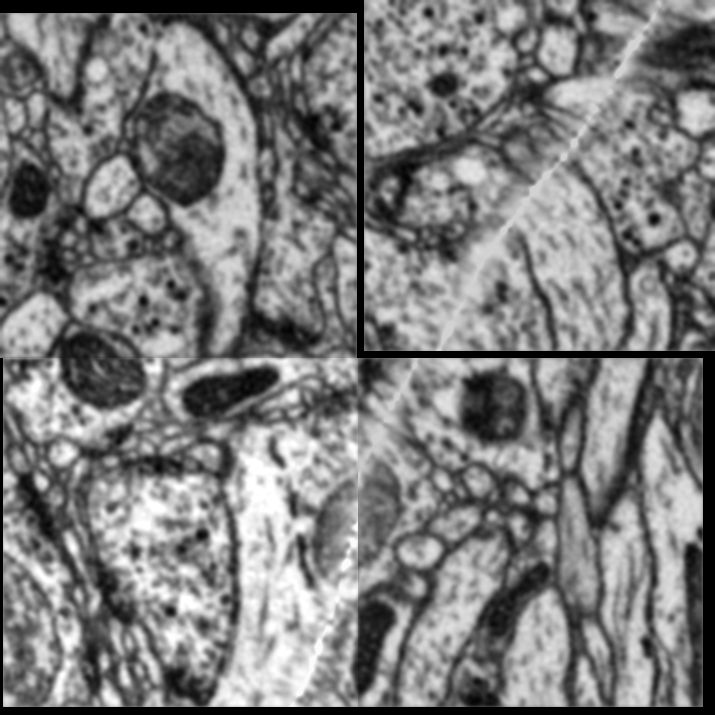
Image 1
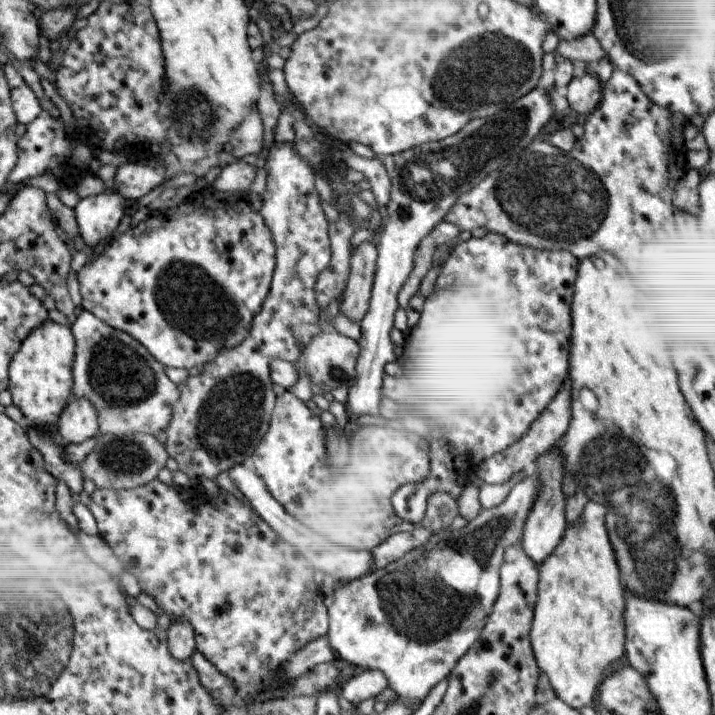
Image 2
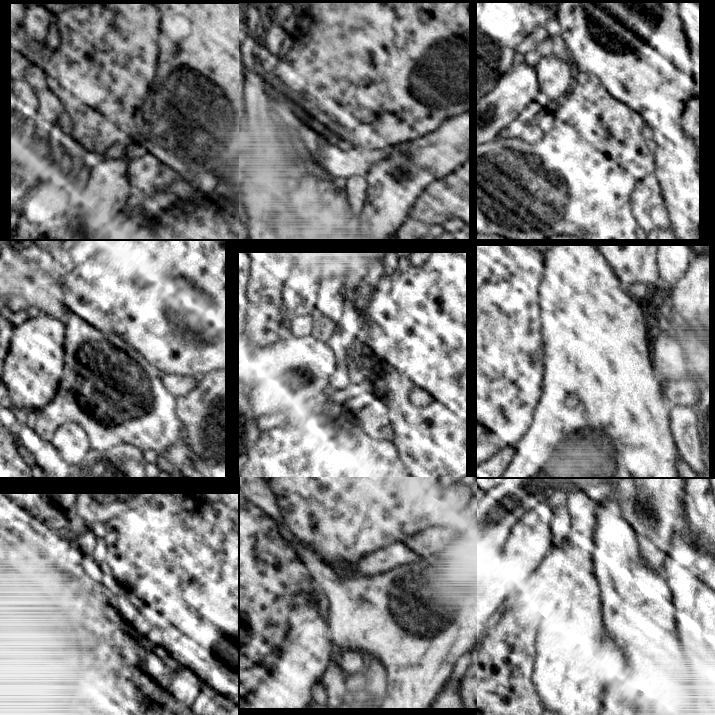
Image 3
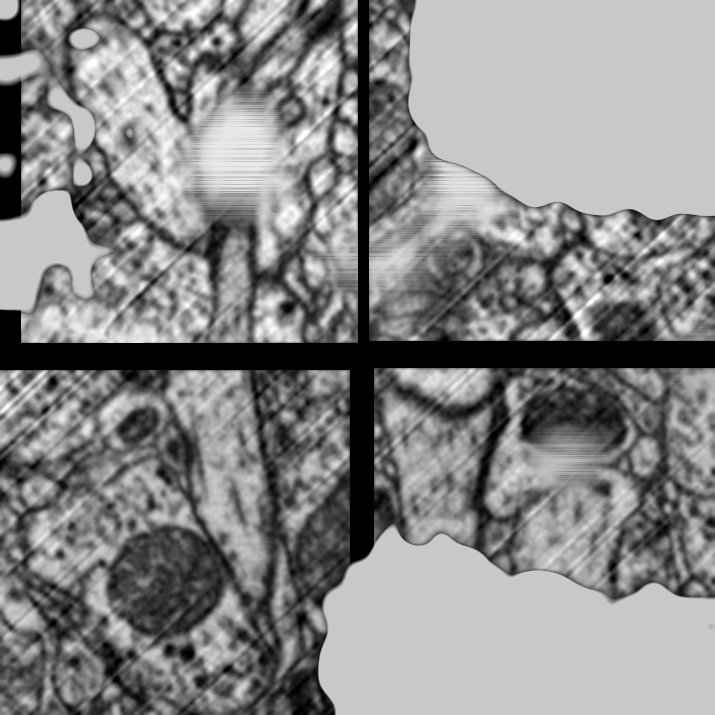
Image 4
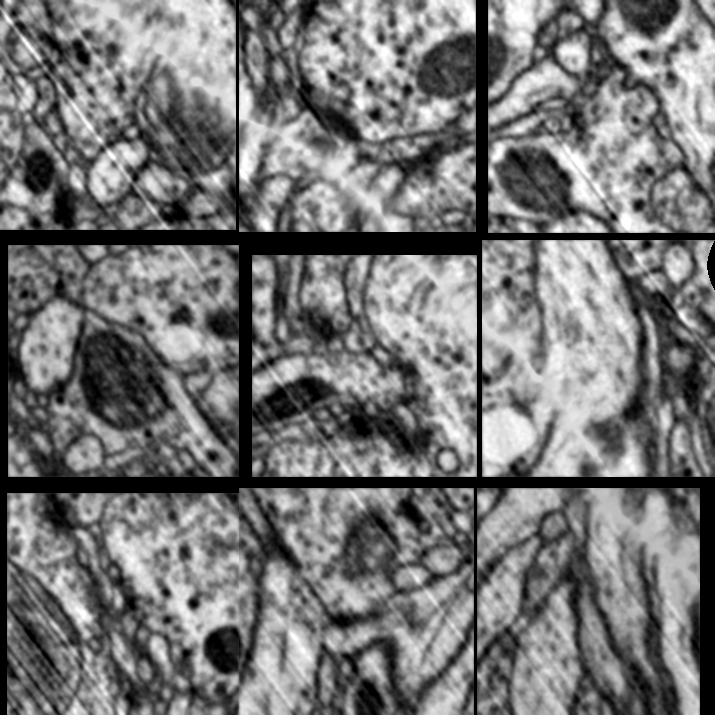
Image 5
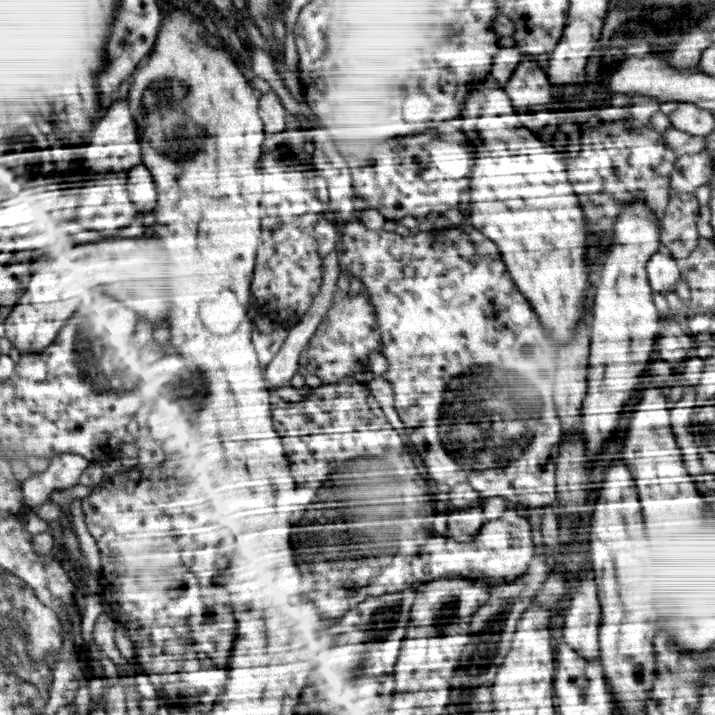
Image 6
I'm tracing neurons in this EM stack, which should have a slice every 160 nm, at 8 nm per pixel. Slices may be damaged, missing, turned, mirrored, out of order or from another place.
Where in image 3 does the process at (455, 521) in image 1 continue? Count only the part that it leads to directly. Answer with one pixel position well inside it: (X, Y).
(428, 542)

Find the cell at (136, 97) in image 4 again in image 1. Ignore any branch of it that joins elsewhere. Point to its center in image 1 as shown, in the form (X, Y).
(578, 267)

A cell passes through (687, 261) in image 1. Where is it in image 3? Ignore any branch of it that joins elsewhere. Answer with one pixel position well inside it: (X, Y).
(674, 256)

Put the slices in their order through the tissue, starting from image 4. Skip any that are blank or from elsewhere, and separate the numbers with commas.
4, 6, 1, 5, 3, 2

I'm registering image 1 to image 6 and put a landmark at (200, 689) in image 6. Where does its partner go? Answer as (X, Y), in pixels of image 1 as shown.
(192, 682)

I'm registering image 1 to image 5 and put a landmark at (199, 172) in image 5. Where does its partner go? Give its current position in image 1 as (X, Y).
(191, 198)

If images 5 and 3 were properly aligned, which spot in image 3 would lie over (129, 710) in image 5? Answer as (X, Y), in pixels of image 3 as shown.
(124, 712)

